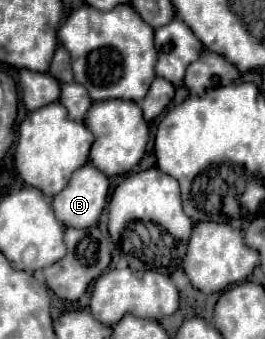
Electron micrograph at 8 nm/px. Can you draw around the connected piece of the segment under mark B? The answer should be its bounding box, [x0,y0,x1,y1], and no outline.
[52,163,108,227]

